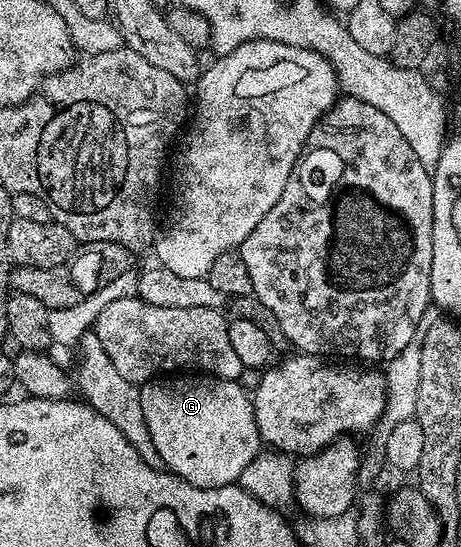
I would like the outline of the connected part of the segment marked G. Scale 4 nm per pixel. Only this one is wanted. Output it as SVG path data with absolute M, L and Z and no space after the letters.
M168 374L163 378L153 378L139 385L140 397L142 398L142 418L146 418L146 430L150 430L150 438L154 438L154 450L162 458L164 468L173 472L178 478L190 482L199 488L221 488L227 484L237 483L239 476L246 466L262 451L262 441L258 434L258 422L254 418L254 406L249 389L244 388L235 380L218 380L207 374Z

